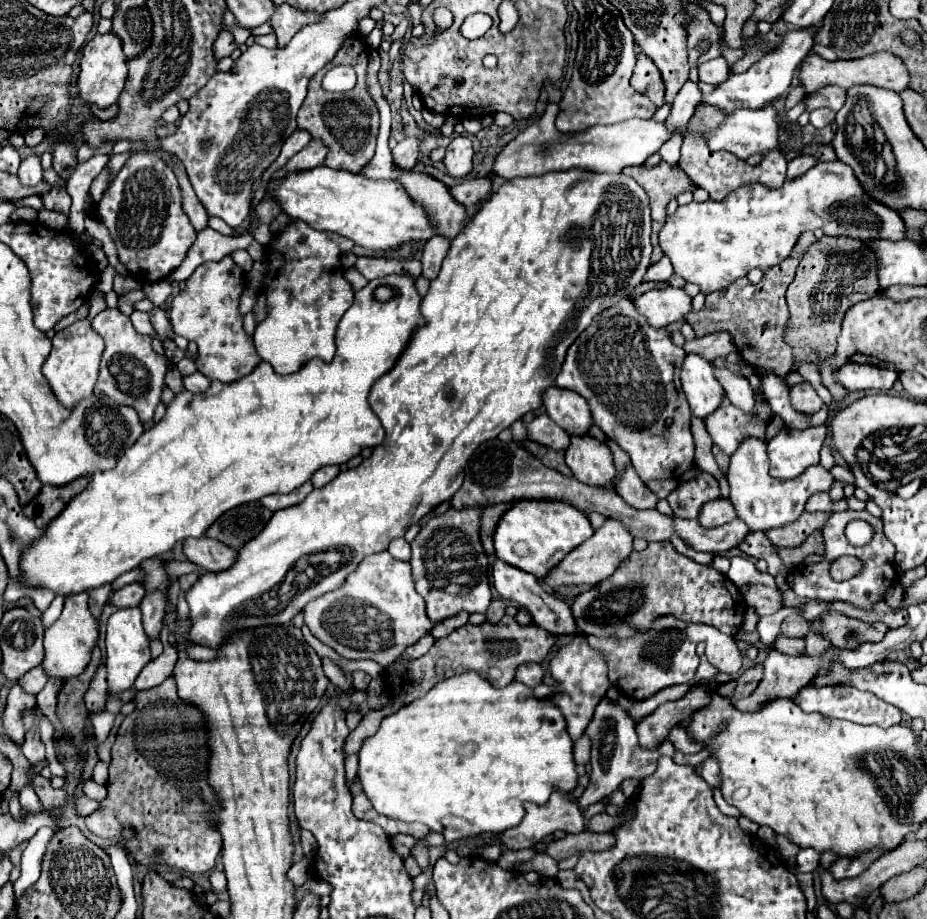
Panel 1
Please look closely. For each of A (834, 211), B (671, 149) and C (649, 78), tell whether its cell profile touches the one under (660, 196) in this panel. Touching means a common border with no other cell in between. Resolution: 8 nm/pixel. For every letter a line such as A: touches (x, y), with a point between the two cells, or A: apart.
A: touches (664, 222)
B: touches (668, 162)
C: apart

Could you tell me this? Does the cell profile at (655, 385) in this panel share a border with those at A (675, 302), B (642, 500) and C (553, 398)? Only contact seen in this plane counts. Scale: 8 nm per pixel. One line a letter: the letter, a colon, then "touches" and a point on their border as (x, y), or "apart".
A: touches (645, 317)
B: touches (636, 473)
C: touches (581, 396)

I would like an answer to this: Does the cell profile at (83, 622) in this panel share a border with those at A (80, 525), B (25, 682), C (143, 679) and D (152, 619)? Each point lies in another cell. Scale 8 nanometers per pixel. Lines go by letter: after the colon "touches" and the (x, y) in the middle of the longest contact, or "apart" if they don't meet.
A: touches (76, 593)
B: touches (44, 672)
C: apart
D: apart

